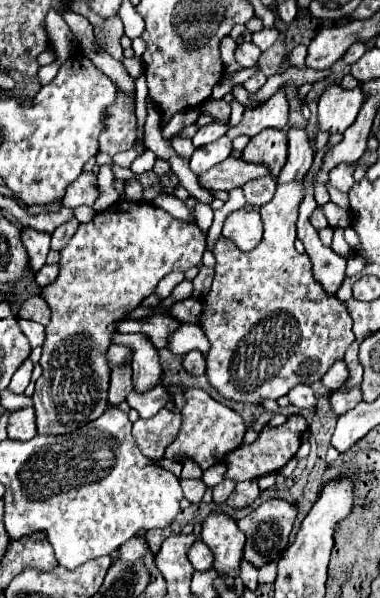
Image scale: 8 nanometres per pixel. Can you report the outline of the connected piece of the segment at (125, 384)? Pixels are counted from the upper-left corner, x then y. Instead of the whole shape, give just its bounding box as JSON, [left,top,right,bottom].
[109,366,131,406]

